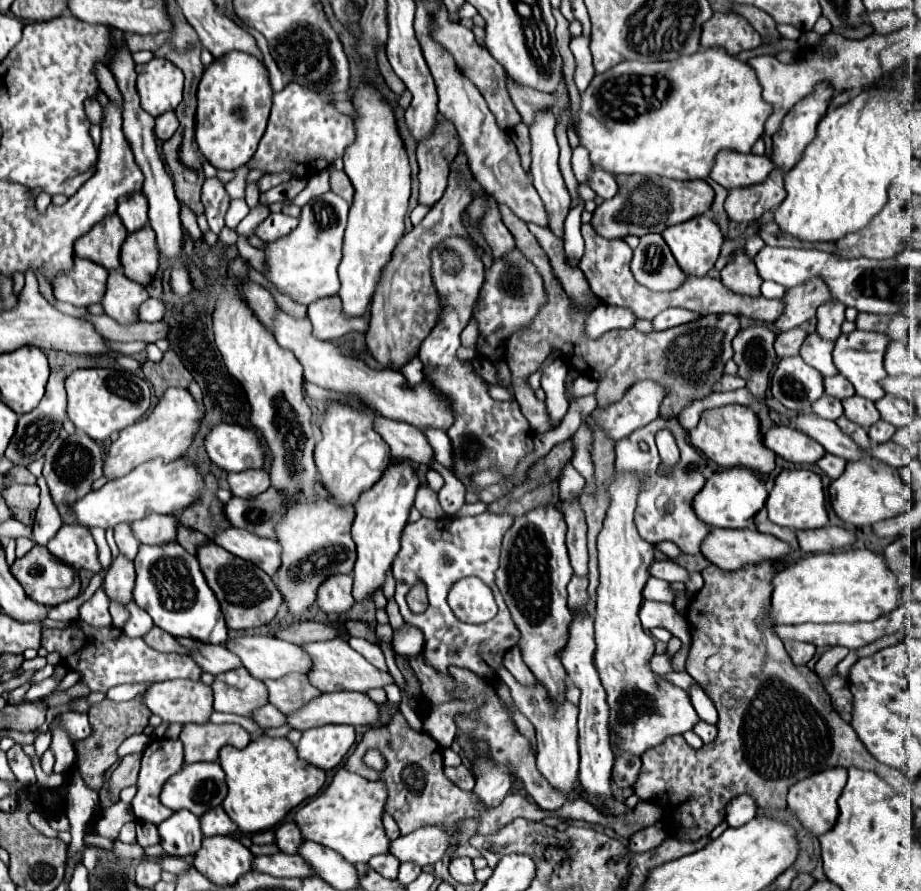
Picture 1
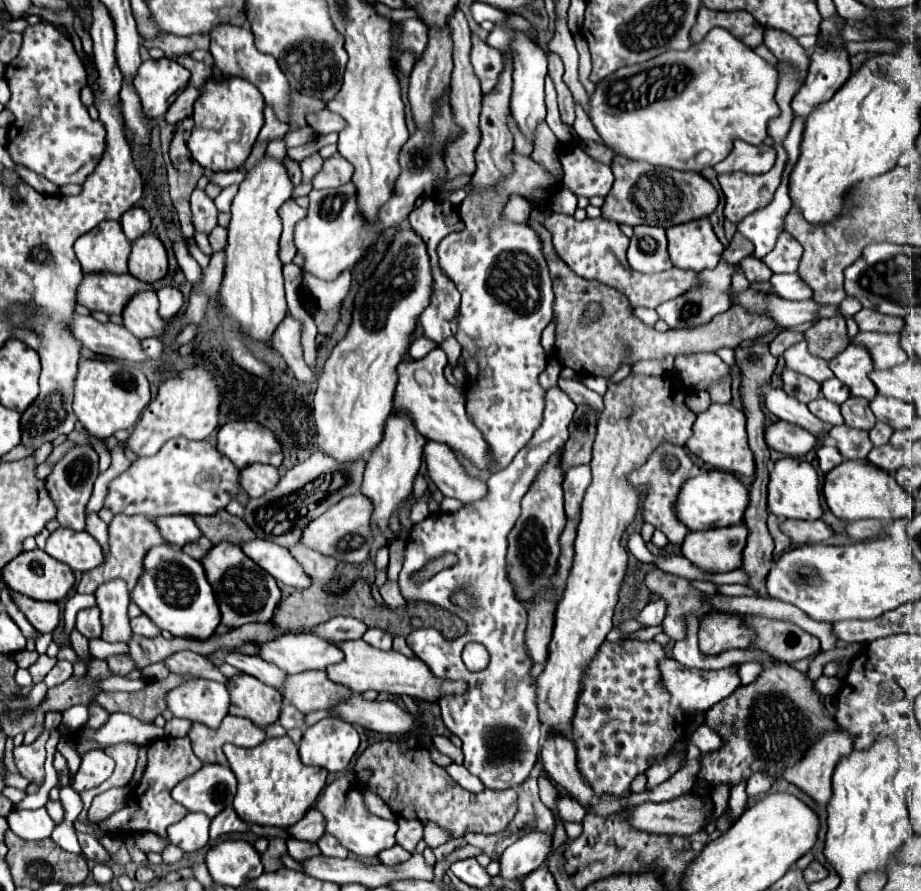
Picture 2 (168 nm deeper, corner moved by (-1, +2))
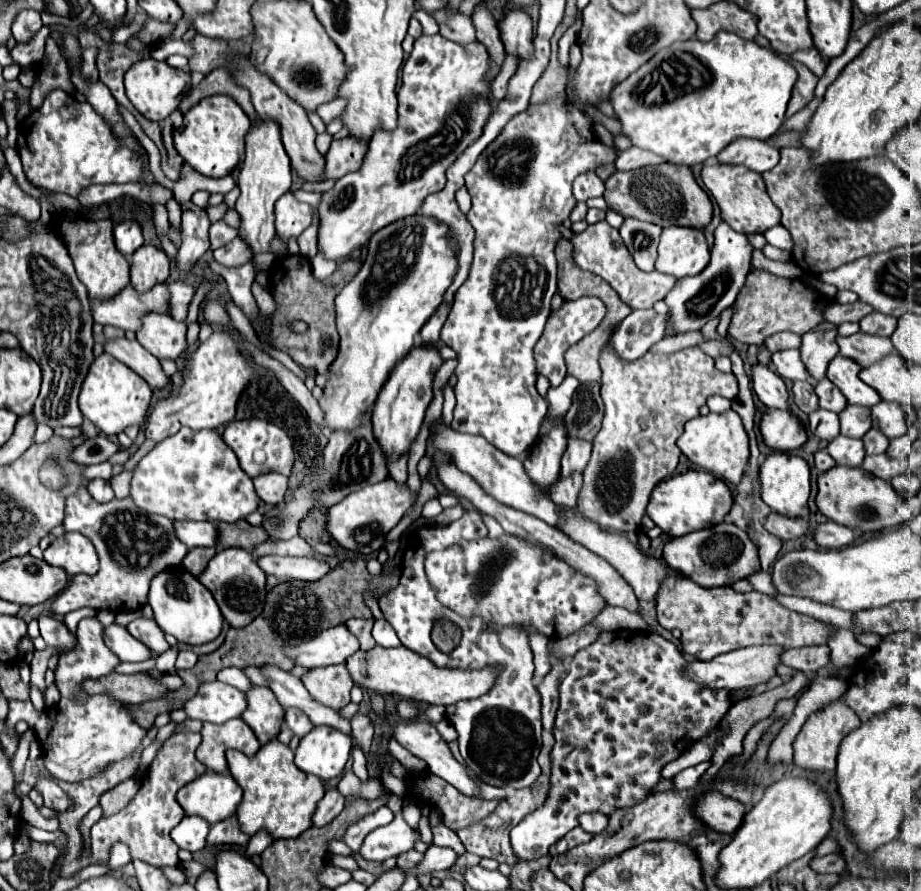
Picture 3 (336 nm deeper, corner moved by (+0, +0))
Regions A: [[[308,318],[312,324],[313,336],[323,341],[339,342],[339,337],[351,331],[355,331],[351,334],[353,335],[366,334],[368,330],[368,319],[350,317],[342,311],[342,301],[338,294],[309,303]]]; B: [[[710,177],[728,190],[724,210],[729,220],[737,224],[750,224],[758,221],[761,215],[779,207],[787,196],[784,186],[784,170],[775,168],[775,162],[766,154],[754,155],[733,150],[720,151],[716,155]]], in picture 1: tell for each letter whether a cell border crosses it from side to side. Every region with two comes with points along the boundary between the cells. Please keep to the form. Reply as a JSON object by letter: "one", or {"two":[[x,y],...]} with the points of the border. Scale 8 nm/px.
{"A":"one","B":{"two":[[775,168],[761,182],[749,186],[738,186],[728,190]]}}

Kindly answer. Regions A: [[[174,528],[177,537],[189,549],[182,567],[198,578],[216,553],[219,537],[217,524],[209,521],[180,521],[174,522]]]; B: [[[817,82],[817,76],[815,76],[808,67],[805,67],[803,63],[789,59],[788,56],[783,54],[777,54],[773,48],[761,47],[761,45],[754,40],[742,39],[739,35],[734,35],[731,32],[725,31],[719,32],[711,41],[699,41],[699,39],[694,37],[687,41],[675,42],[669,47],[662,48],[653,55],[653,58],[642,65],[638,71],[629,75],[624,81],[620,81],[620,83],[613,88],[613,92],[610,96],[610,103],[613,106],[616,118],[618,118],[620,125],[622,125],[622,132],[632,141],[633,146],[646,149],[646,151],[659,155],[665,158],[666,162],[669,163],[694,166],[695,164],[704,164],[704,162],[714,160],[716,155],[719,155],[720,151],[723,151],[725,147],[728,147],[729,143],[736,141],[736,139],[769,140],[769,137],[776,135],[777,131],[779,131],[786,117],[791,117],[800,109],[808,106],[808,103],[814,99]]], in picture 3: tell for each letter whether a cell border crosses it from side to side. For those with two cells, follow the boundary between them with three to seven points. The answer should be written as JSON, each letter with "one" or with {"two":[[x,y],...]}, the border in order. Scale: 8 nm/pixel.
{"A":{"two":[[216,548],[212,546],[195,546],[189,549]]},"B":{"two":[[790,59],[789,61],[795,67],[797,78],[786,106],[785,114],[787,116]]}}

